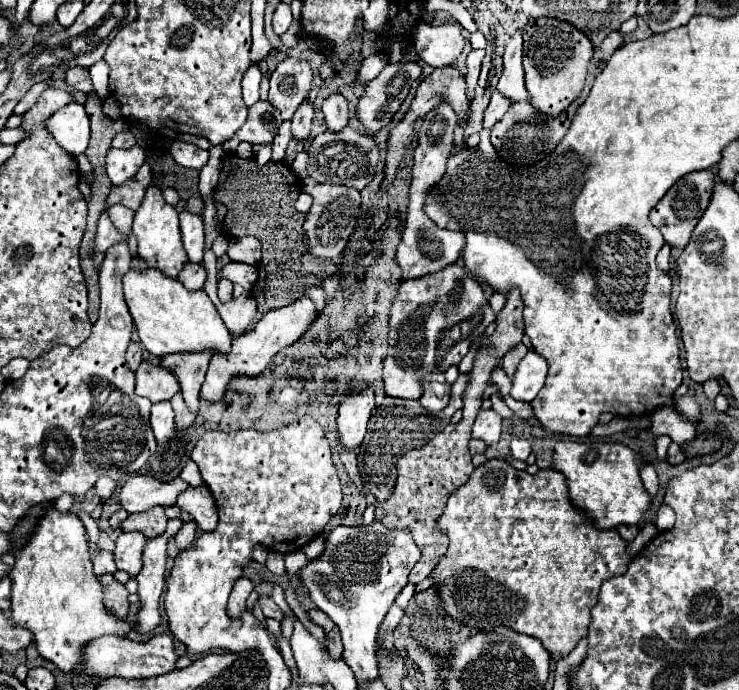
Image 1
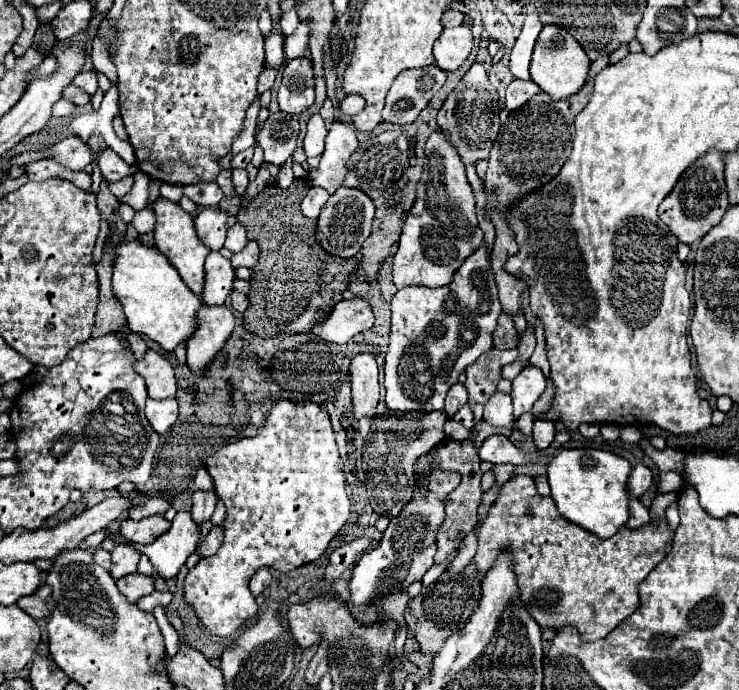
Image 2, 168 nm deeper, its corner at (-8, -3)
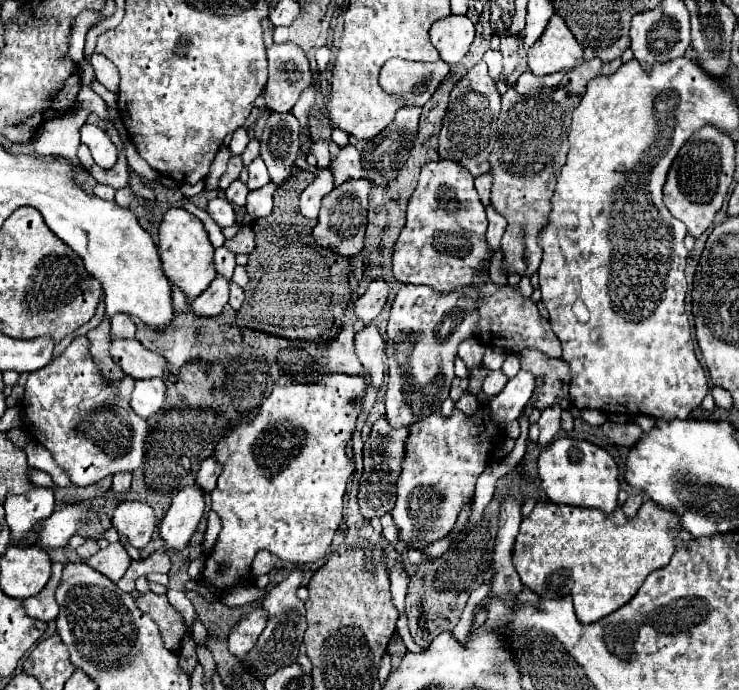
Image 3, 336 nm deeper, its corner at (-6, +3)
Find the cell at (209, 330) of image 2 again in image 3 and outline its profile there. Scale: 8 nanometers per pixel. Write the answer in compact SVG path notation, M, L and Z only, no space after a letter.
M216 277L210 287L192 301L192 313L198 317L214 317L228 303L228 279Z

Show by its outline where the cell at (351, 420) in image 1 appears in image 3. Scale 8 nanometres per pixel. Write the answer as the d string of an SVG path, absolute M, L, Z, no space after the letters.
M376 325L364 327L356 333L356 355L366 369L368 381L374 389L380 389L384 375L384 339L380 337Z

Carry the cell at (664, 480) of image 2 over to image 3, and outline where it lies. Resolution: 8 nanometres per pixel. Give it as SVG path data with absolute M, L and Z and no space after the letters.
M646 499L638 515L632 519L628 519L620 509L606 517L596 509L538 501L532 513L522 517L520 533L516 539L516 569L522 583L540 599L560 599L566 595L572 597L578 621L582 625L592 625L628 603L650 571L668 565L674 553L676 527L678 523L674 511L658 507L652 499Z

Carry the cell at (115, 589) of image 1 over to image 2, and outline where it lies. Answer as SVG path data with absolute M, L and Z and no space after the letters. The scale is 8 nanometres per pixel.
M132 573L128 577L118 579L116 585L128 597L128 601L136 603L138 597L154 591L154 577L152 575L142 575L142 573Z

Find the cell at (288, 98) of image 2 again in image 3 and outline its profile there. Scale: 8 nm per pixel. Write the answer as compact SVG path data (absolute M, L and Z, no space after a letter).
M294 43L272 45L268 49L268 83L266 105L276 113L286 113L294 107L304 89L312 85L312 71L304 51Z

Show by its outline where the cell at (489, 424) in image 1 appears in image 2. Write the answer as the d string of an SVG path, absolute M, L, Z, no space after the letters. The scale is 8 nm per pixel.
M496 391L484 405L484 421L494 427L514 427L512 399L508 393Z

